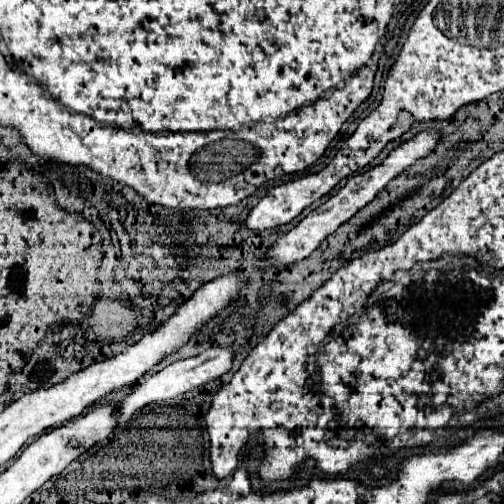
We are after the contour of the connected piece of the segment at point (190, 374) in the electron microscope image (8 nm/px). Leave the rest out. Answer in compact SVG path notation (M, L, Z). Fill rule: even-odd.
M212 347L196 357L190 357L190 359L182 359L182 361L176 361L176 363L170 363L168 367L164 367L162 371L146 377L142 383L138 383L120 403L118 407L114 409L112 417L120 423L128 421L136 411L140 411L144 405L148 403L156 403L156 401L168 401L168 399L174 399L178 395L184 395L186 391L190 389L196 389L220 375L224 375L230 367L232 367L232 357L234 357L234 351L230 347Z

